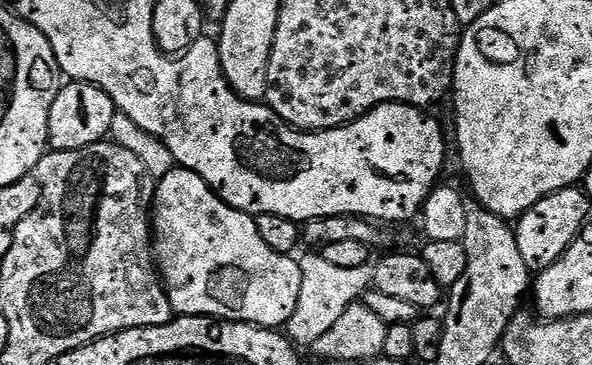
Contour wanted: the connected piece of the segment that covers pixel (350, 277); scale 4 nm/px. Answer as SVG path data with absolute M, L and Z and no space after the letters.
M306 254L310 255L301 256L300 259L302 272L300 273L300 298L296 301L296 313L292 313L290 322L285 324L284 331L291 343L299 348L306 347L306 349L310 349L313 348L316 341L320 341L320 337L324 337L324 333L328 333L328 329L332 329L333 323L347 311L348 305L359 302L366 292L373 288L374 263L368 262L364 265L359 265L356 269L344 269L337 265L331 265L326 260L325 254Z

